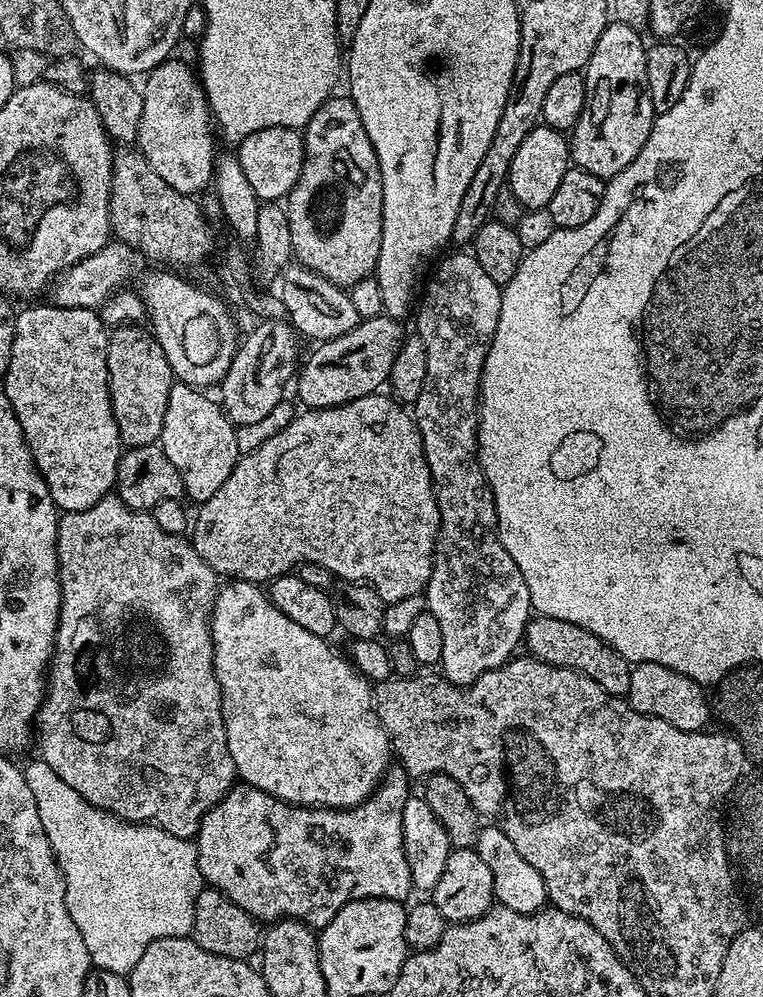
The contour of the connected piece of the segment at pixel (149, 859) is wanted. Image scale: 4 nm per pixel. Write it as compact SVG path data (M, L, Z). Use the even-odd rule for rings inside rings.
M33 758L22 771L30 790L34 790L34 802L38 802L38 818L42 818L42 830L46 830L52 853L66 882L66 910L86 942L86 950L92 959L93 969L127 974L146 954L150 942L162 938L188 936L194 926L194 914L198 894L205 882L198 866L196 845L192 840L174 838L155 824L132 824L120 820L109 812L85 802L78 790L70 790L50 766L39 758Z

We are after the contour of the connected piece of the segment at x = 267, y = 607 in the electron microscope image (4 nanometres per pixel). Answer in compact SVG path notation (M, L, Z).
M237 579L225 584L228 585L225 588L223 585L217 591L216 605L212 608L212 657L222 694L222 718L226 726L230 758L234 758L237 777L243 783L270 794L275 800L285 800L288 804L301 808L353 808L358 806L376 791L376 787L384 779L384 773L388 771L390 761L394 756L392 741L388 739L372 701L373 685L365 680L343 655L340 657L328 645L329 641L325 637L310 634L310 630L302 630L298 622L290 622L290 618L286 618L286 614L282 614L282 610L274 606L274 602L261 585Z

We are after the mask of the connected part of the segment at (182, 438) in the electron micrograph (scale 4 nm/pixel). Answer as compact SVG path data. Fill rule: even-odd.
M173 383L170 398L166 402L166 418L162 422L162 434L158 443L163 448L166 458L170 458L170 466L178 470L187 499L196 500L197 505L204 504L210 498L214 498L214 493L220 489L222 482L226 482L226 478L230 478L230 474L236 471L236 462L242 455L236 432L237 425L228 419L228 415L213 397L211 400L208 394L199 388L191 388L189 384Z

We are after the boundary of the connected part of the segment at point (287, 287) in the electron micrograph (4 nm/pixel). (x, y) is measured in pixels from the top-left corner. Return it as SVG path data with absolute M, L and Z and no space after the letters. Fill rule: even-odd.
M293 262L280 273L278 280L281 283L278 295L285 304L287 323L301 337L309 336L312 342L338 338L338 334L346 334L360 323L360 315L358 310L354 310L351 295L340 285L322 278L309 268Z

